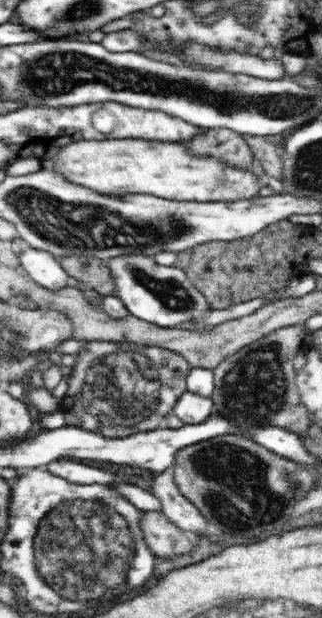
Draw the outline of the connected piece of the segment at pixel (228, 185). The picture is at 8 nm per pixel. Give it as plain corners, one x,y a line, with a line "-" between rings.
121,139
105,141
73,141
56,153
55,161
47,160
43,163
43,169
55,172
65,180
86,187
91,191
102,193
103,195
116,195
125,197
129,194
147,194
158,198
175,201
194,201
194,202
230,202
240,199
251,199
258,195
258,191
263,185
267,186
266,181
258,181
258,178
251,170
239,170
231,168
227,164
221,164
219,159
212,157
201,157
191,155
186,150
183,143
179,142
157,142
143,139

